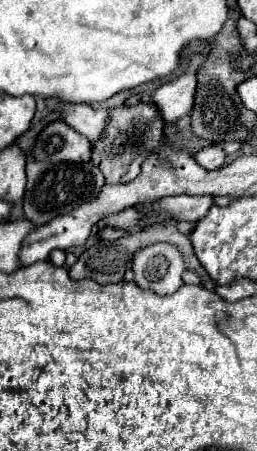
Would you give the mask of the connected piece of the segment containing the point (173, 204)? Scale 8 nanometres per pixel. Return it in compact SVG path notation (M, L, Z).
M167 196L161 200L155 200L155 204L169 212L169 216L175 216L179 220L189 220L189 222L199 222L207 210L215 204L213 196Z

